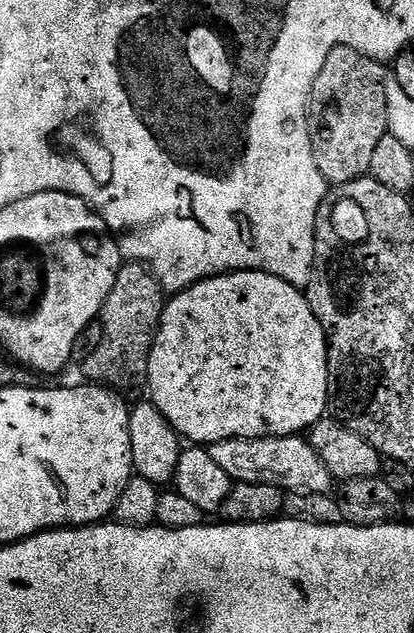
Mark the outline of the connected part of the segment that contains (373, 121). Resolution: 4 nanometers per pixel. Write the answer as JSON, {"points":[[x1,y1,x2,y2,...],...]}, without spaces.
{"points":[[345,45,334,47,330,55,326,55,326,63,322,63,322,71,318,71,318,79,314,79,312,99,308,102,308,134,312,140,314,159,318,163,318,171,324,176,329,186,339,187,357,181,365,176,370,167,370,159,374,159,374,151,383,137,389,136,387,121,387,76,385,66,381,62,362,55,357,49]]}

